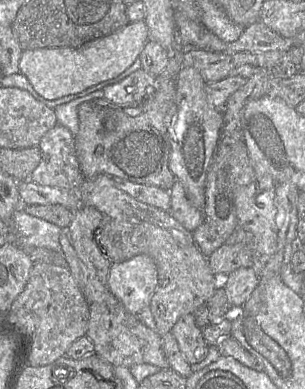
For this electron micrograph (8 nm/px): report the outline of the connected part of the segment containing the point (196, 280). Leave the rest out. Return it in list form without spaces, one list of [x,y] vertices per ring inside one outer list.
[[[105,219],[97,243],[111,263],[125,262],[137,255],[146,254],[153,259],[157,268],[157,286],[150,300],[155,331],[163,336],[169,333],[178,319],[195,311],[210,299],[221,279],[215,276],[198,247],[183,245],[163,228],[137,219]]]

